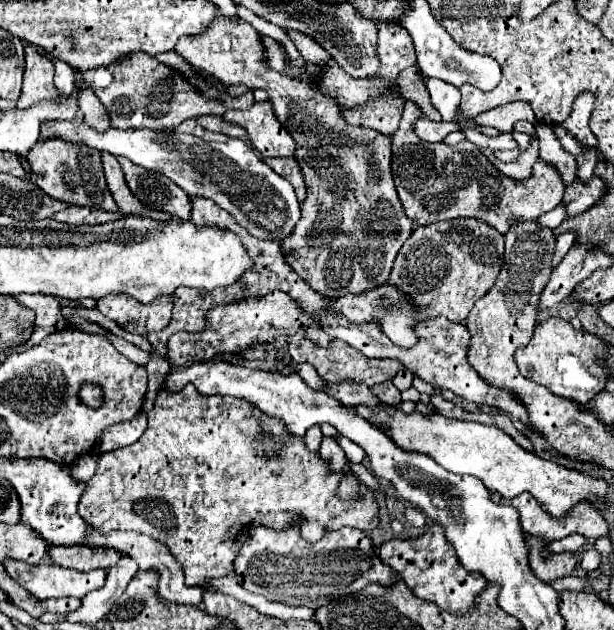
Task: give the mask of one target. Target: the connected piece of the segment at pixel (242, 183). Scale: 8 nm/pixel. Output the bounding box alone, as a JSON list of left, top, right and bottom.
[41,121,301,241]

